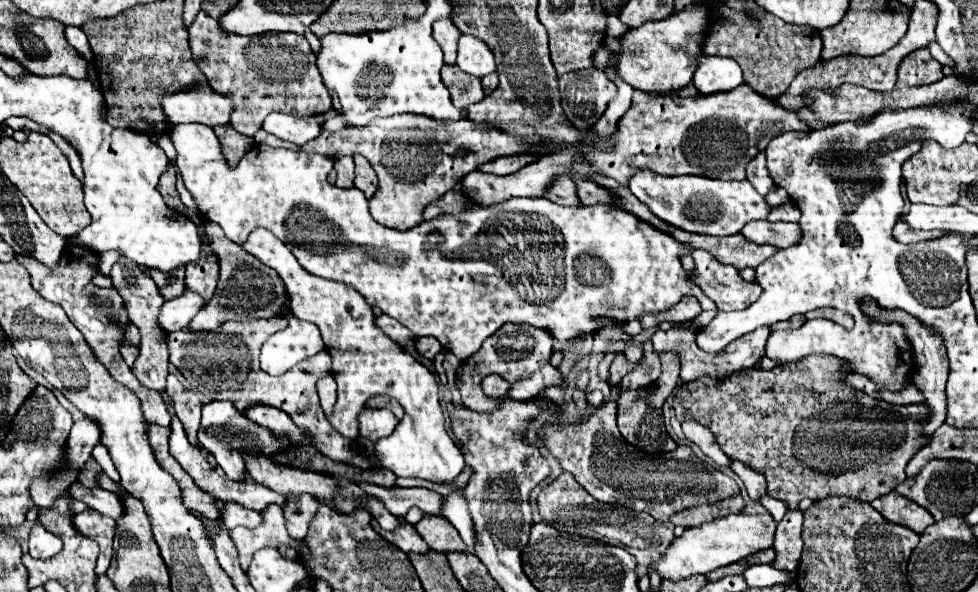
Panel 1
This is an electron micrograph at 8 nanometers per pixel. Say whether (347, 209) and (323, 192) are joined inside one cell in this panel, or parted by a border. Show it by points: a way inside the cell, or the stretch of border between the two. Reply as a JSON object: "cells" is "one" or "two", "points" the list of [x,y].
{"cells":"one","points":[[331,206]]}

